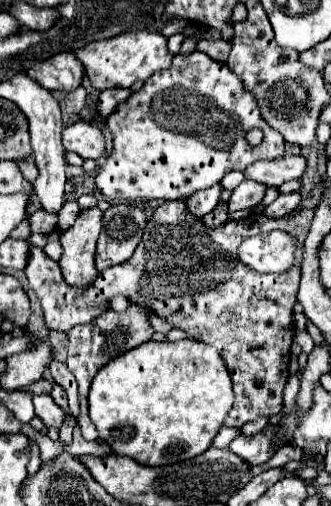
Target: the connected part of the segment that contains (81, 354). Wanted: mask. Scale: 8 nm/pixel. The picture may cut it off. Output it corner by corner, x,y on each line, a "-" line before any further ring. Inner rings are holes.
130,302
124,312
102,312
98,318
94,318
90,324
74,326
70,328
68,334
68,368
78,380
78,394
80,394
80,416
78,416
78,426
82,428
82,436
86,440
96,440
98,430
88,418
88,388
96,372
106,366
112,358
152,340
154,328
150,324
150,310
146,306
138,306
136,302

